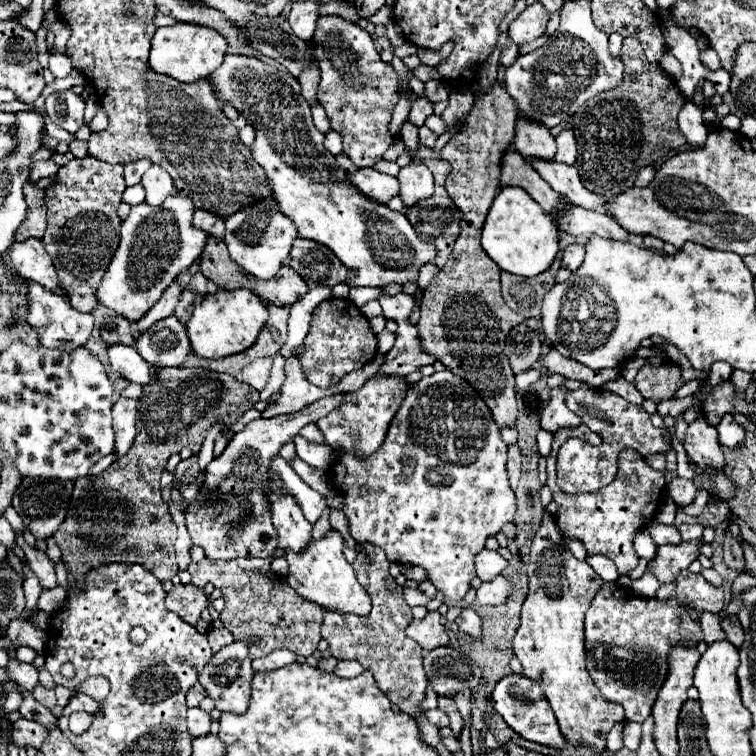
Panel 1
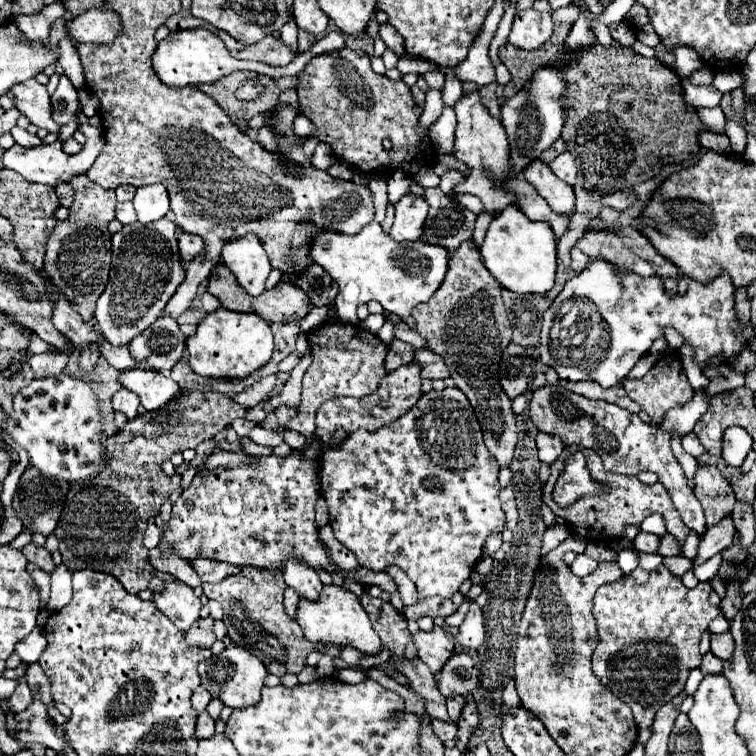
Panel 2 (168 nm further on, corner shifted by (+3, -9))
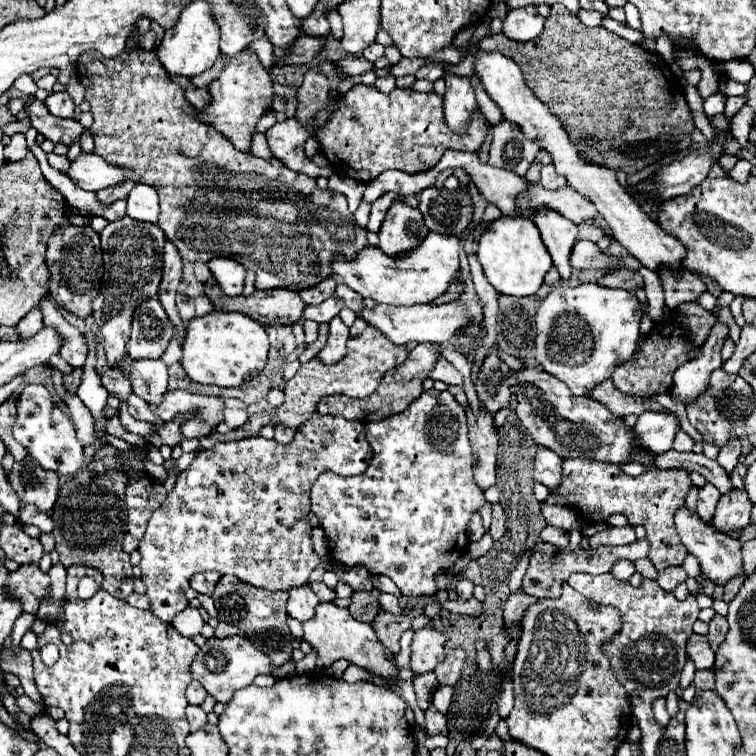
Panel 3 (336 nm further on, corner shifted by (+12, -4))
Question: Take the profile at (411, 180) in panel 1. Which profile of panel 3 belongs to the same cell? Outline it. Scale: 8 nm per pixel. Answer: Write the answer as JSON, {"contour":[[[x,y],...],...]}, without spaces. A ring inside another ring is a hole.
{"contour":[[[392,202],[386,220],[380,228],[380,250],[390,258],[400,258],[412,252],[428,236],[424,216],[420,210],[402,202]]]}

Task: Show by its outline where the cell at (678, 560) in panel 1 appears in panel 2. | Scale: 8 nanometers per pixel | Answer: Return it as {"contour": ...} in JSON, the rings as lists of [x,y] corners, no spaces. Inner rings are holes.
{"contour":[[[725,517],[719,525],[713,525],[705,531],[705,535],[701,535],[699,539],[699,549],[697,549],[697,557],[691,559],[693,563],[693,569],[703,565],[707,559],[711,559],[715,553],[723,551],[725,547],[731,545],[733,541],[733,535],[735,535],[735,527],[733,527],[733,521],[731,517]]]}

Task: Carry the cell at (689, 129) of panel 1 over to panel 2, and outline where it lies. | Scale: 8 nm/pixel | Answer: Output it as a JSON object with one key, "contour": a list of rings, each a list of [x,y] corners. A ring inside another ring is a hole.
{"contour":[[[683,81],[683,99],[689,109],[713,107],[711,101],[721,101],[721,93],[715,87],[695,87],[689,81]]]}

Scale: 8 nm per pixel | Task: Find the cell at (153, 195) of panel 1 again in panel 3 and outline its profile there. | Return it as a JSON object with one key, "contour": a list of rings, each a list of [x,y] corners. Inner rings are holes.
{"contour":[[[136,184],[128,194],[128,208],[126,214],[138,222],[152,222],[158,220],[158,194],[152,186]]]}

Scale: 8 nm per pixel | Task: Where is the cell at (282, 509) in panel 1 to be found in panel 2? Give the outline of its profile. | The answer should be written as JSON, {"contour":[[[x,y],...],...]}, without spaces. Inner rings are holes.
{"contour":[[[289,559],[289,563],[285,563],[283,567],[283,579],[301,597],[317,599],[321,593],[321,581],[317,577],[317,571],[309,571],[305,563],[293,563],[293,559]]]}

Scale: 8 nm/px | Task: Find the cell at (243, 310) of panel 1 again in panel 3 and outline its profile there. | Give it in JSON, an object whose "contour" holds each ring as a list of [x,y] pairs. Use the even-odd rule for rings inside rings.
{"contour":[[[210,312],[194,318],[188,324],[186,338],[182,344],[182,368],[198,384],[216,384],[220,388],[242,386],[246,380],[258,376],[268,360],[268,334],[264,326],[244,314]]]}

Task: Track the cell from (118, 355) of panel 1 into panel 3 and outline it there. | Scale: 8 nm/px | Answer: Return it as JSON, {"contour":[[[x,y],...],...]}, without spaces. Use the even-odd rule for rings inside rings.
{"contour":[[[184,390],[166,392],[166,398],[160,406],[152,406],[164,422],[170,422],[176,416],[184,416],[180,434],[182,438],[206,438],[222,420],[224,420],[224,400],[218,396],[192,394]]]}

